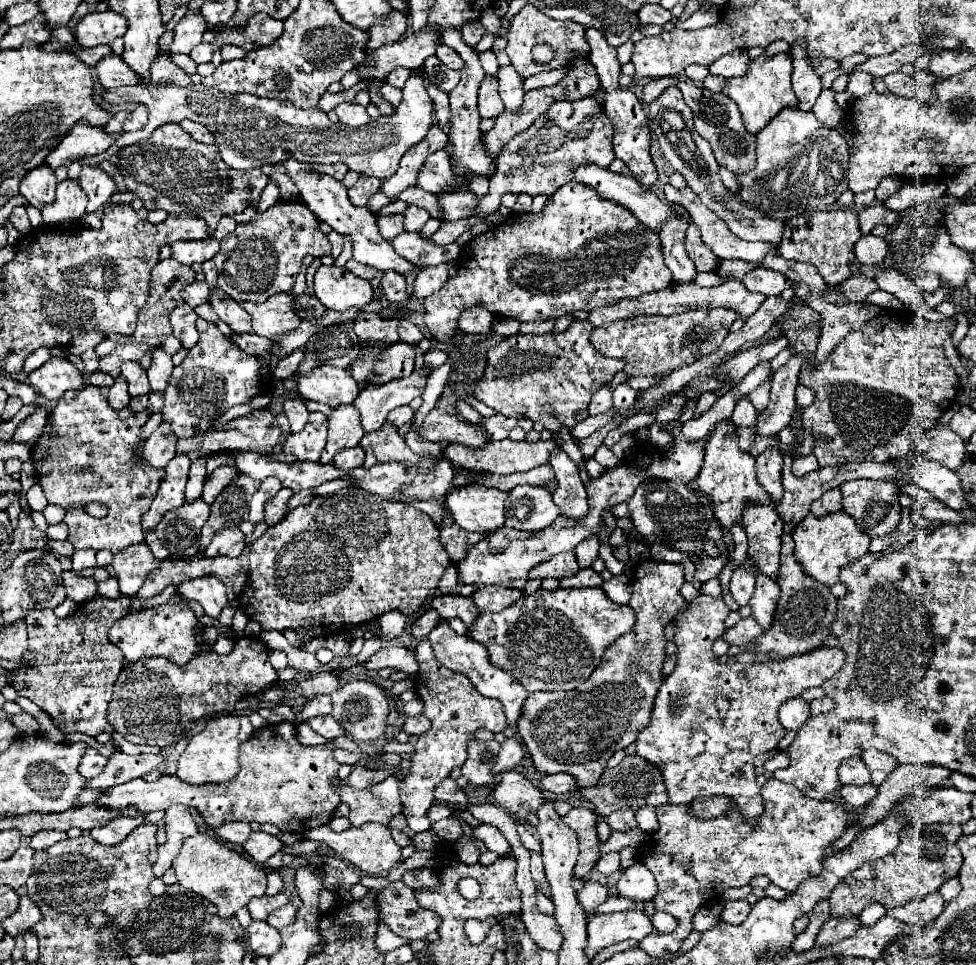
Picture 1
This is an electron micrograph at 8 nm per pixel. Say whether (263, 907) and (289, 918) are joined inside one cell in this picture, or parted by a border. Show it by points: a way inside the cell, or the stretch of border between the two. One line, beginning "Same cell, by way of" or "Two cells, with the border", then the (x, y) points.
Two cells, with the border (267, 921), (269, 914), (272, 914), (275, 910), (278, 910), (279, 908), (282, 908), (283, 906), (286, 906), (288, 903), (290, 903)

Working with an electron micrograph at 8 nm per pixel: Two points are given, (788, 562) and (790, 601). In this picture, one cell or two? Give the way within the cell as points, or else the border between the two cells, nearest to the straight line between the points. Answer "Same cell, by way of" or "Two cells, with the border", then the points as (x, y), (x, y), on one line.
Same cell, by way of (802, 593)

